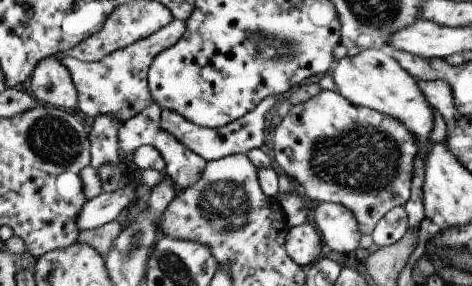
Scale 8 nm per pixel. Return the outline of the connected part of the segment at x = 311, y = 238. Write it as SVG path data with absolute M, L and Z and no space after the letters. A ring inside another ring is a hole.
M312 222L304 223L287 229L285 236L286 254L298 265L308 266L318 260L321 238Z

